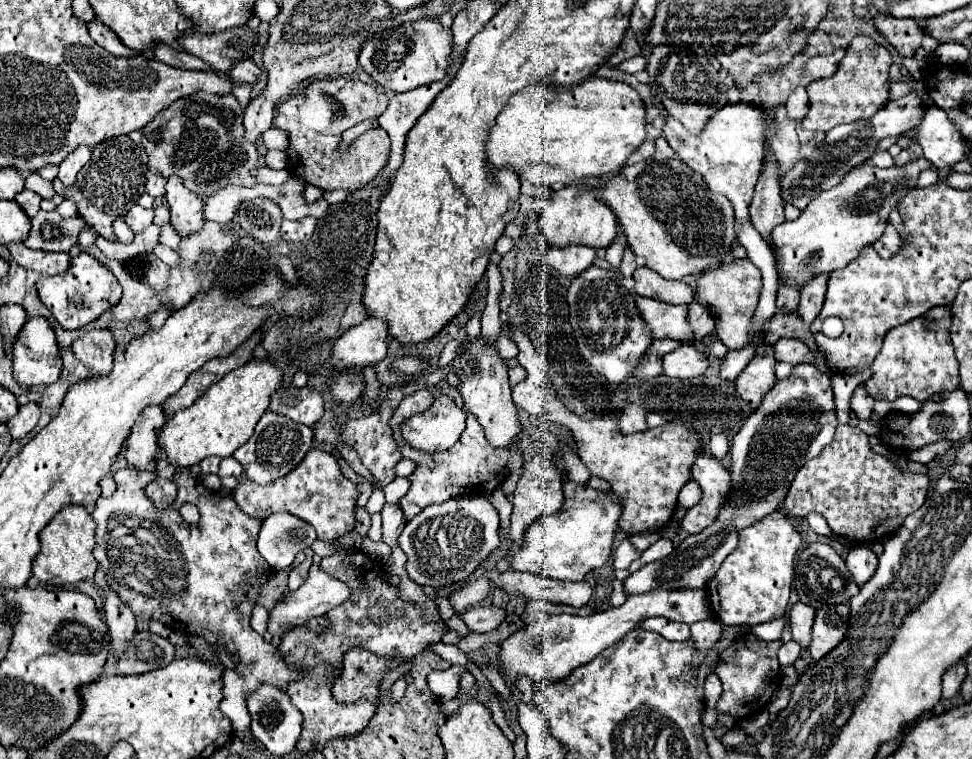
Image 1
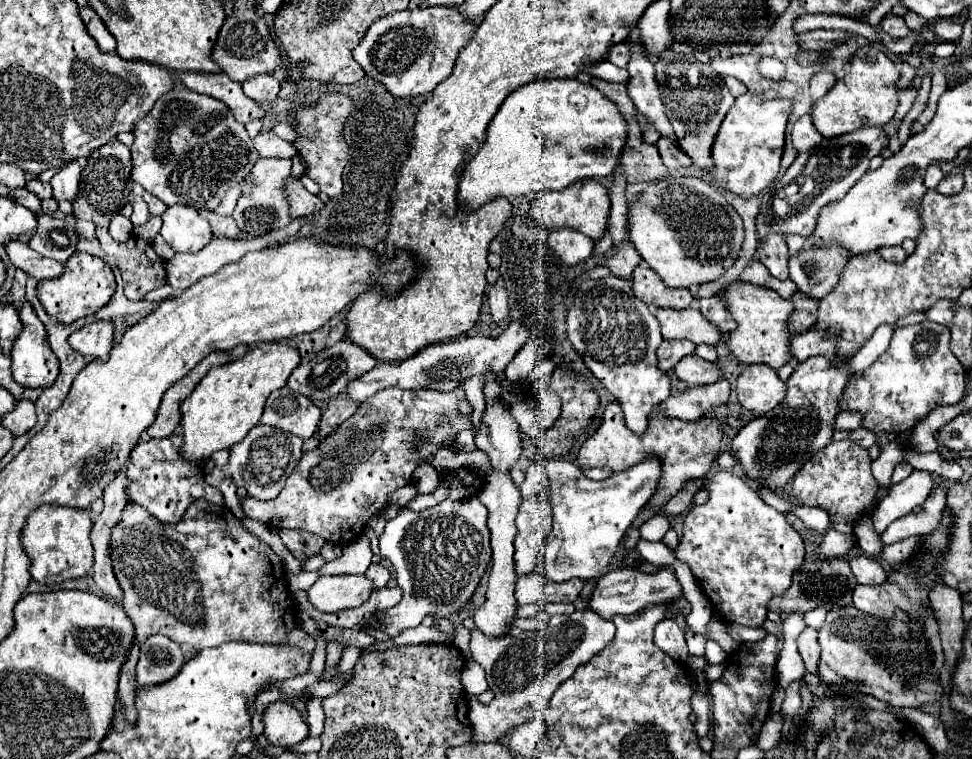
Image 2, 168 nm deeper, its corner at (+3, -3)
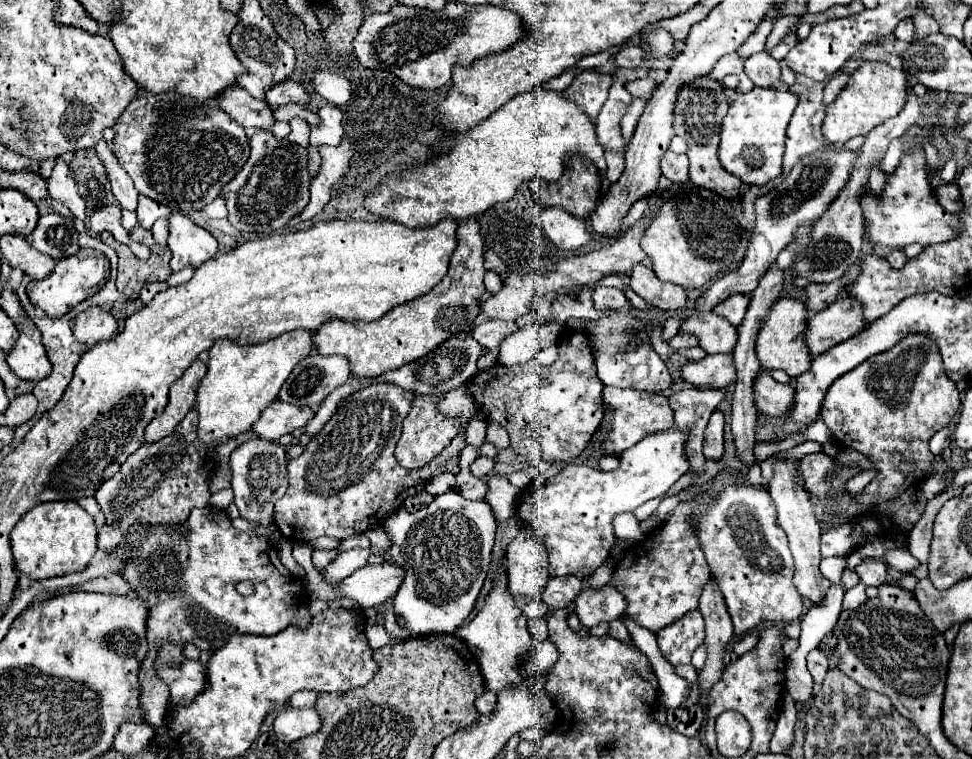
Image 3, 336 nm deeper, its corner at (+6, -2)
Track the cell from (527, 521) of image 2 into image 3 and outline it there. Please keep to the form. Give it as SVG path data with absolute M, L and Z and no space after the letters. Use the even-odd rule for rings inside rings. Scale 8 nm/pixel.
M521 526L515 540L507 546L507 582L515 598L531 596L541 598L541 592L549 580L549 556L543 544L533 536L531 526Z

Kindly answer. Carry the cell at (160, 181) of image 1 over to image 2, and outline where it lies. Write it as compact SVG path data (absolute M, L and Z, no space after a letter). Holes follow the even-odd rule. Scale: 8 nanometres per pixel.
M144 193L144 201L148 203L148 211L150 211L150 215L162 215L168 207L164 205L164 203L160 203L160 199L156 199L154 195L148 195L148 193Z

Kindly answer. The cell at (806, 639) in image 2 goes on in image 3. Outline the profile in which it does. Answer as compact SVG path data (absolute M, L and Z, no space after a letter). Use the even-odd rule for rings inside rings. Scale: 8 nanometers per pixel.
M813 648L807 654L807 668L809 668L809 672L811 672L815 682L823 682L825 674L829 670L829 662L827 662L825 652L821 652L821 648Z

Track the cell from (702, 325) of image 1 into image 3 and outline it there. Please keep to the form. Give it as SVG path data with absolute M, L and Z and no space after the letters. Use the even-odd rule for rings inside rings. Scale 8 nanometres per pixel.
M733 294L725 302L719 302L713 308L713 312L727 318L733 326L739 326L745 316L745 310L749 306L749 300L751 300L751 294Z

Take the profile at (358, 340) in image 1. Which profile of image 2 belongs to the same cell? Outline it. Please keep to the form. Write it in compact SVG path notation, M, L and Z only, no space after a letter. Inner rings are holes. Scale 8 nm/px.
M338 341L336 345L322 349L312 361L300 363L296 371L290 375L288 387L294 393L310 397L312 401L328 401L334 395L342 393L352 379L368 373L374 365L376 365L376 359L372 359L366 351L360 351L360 347L352 347L352 343Z

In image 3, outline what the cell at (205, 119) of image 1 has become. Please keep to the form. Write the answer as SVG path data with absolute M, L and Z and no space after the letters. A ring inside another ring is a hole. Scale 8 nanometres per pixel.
M141 92L113 126L117 132L113 152L131 176L139 194L165 204L171 212L191 212L205 208L221 186L241 170L249 158L245 130L217 104L197 102L177 92Z

